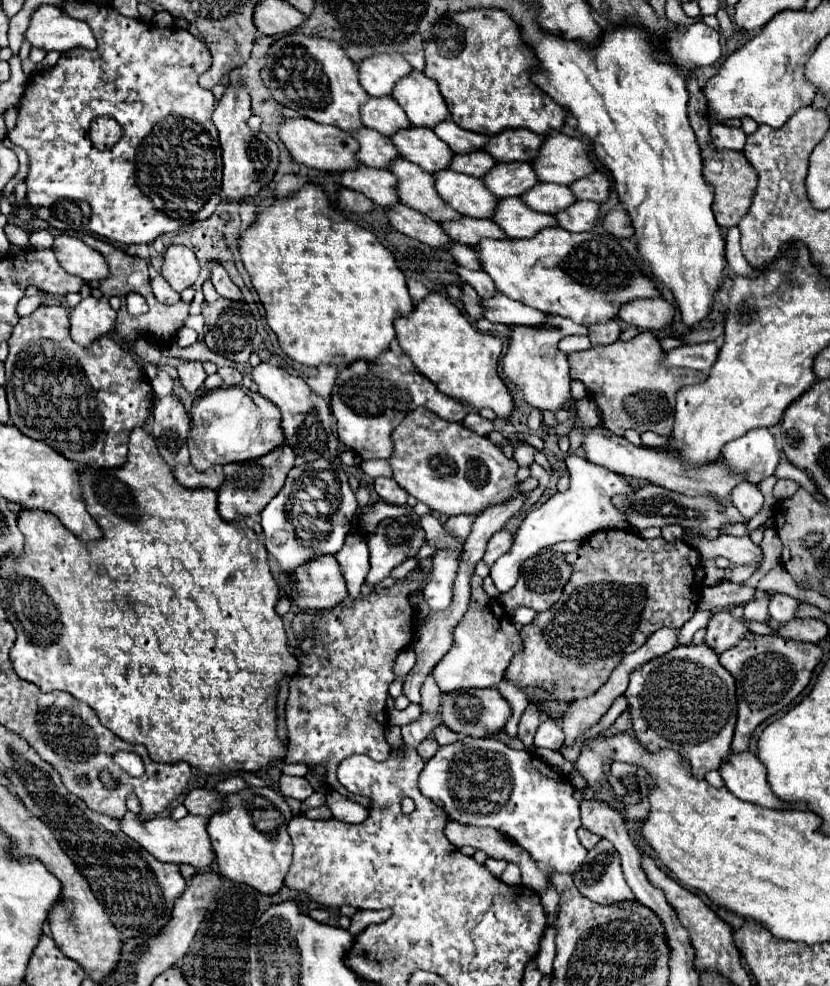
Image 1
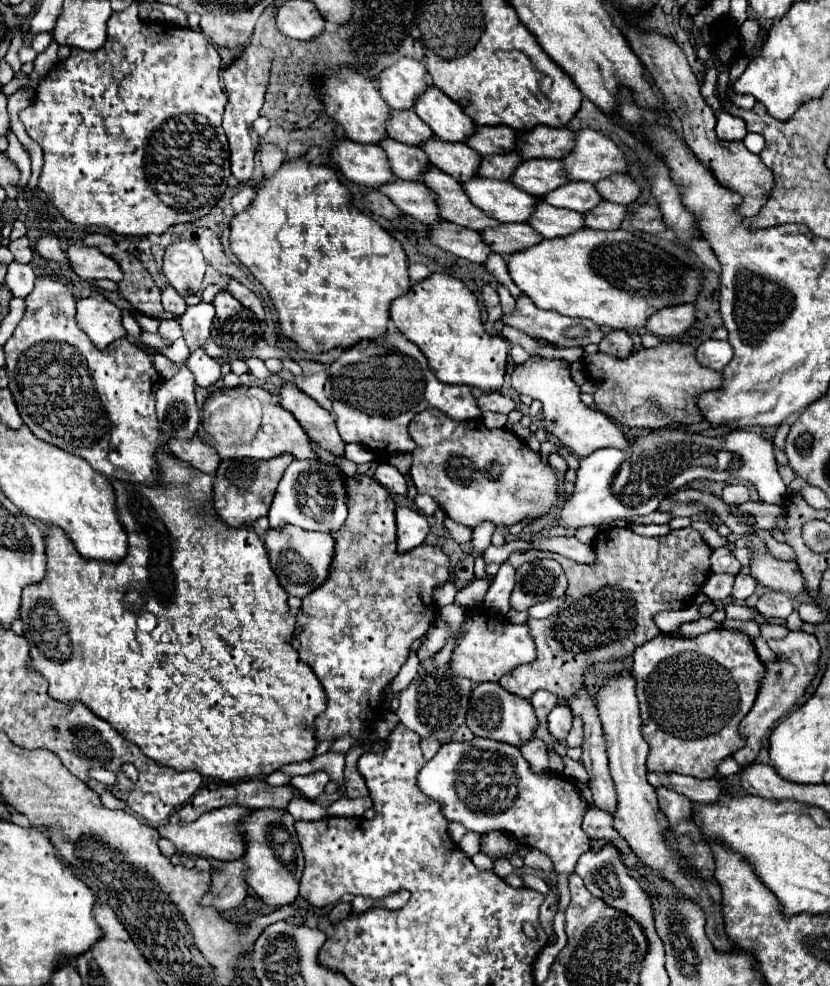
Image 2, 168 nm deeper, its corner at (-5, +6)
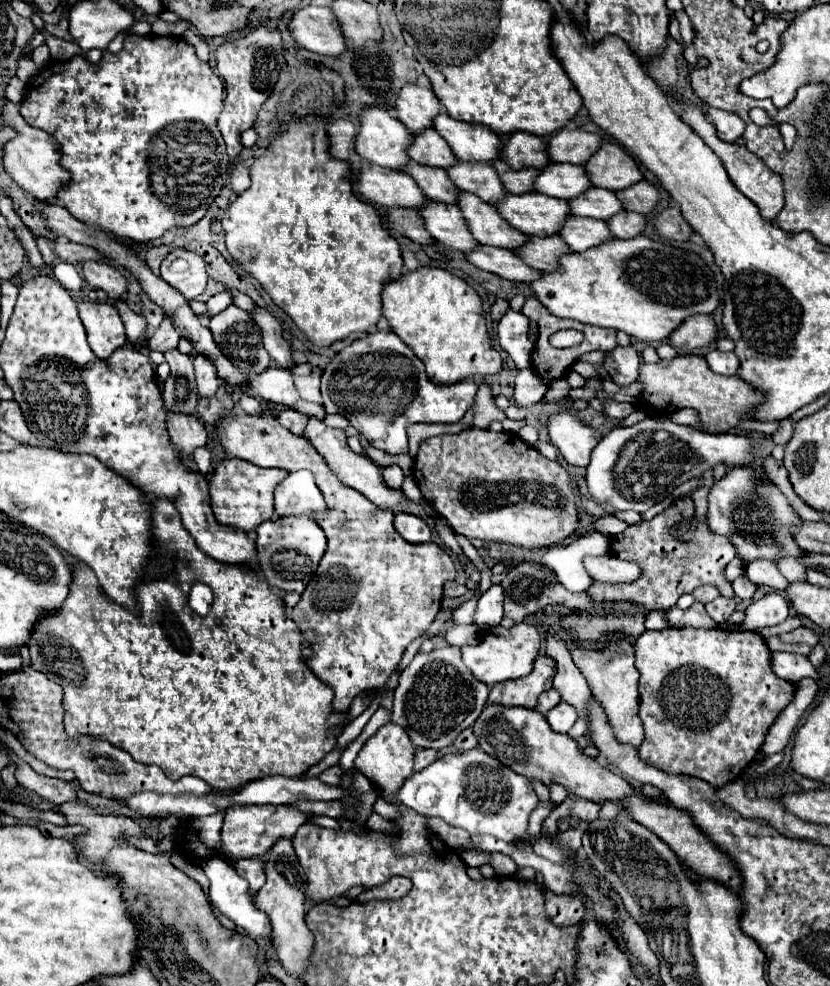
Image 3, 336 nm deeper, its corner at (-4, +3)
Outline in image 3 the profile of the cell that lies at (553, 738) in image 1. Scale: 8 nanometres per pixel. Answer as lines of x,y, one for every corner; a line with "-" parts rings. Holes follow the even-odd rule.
559,702
549,710
549,714
545,714
545,718
555,732
569,732
577,720
577,710
571,704

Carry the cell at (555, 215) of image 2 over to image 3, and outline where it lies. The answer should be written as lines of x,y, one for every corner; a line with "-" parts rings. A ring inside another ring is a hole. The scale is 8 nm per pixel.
569,216
559,236
573,252
585,252
597,244
603,244
605,240
613,240
607,222
581,216

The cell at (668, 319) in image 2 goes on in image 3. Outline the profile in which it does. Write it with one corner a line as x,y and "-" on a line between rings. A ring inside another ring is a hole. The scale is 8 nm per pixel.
697,314
687,318
671,336
669,342
675,346
679,352
693,352
695,348
709,346
711,342
717,340
717,326
711,316

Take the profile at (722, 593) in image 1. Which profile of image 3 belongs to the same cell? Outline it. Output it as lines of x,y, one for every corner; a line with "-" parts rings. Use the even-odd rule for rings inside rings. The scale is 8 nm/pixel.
746,576
735,578
735,596
737,596
737,598
741,598
741,600
751,600
753,594
755,594
755,590
757,590
757,586

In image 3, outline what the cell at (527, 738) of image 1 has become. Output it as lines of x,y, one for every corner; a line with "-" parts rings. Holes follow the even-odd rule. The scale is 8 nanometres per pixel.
551,688
551,690
547,690
547,692
543,692
541,696
539,696
539,704
537,704
537,712
541,712
541,714
545,714
545,712
549,712
557,702
561,700
561,696
559,696
559,692
555,690
555,688

